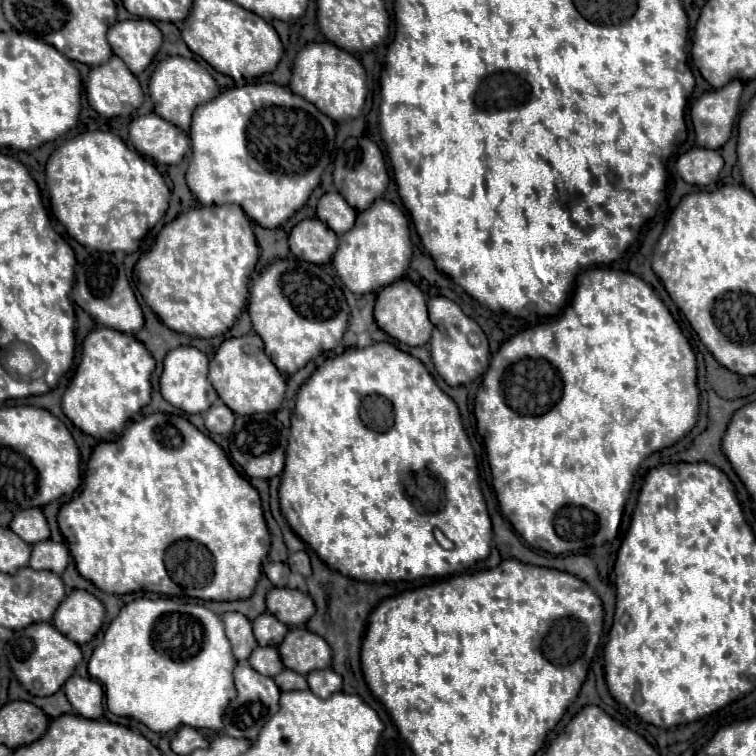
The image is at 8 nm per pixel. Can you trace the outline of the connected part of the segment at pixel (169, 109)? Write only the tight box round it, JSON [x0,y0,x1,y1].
[150,56,220,132]

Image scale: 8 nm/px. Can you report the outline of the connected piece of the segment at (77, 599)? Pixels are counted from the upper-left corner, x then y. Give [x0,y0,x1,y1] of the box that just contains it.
[54,590,104,644]

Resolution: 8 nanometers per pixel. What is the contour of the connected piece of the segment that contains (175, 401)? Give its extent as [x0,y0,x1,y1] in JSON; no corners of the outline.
[160,346,218,414]

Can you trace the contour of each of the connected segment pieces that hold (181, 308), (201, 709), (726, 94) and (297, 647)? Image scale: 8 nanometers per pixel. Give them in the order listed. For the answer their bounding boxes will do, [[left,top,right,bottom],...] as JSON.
[[134,204,258,338],[88,598,236,732],[692,80,742,150],[278,628,332,676]]

